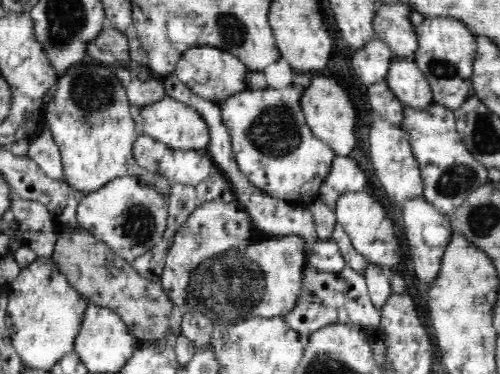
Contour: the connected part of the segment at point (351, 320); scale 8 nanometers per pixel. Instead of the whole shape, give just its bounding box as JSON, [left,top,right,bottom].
[283,267,381,343]

